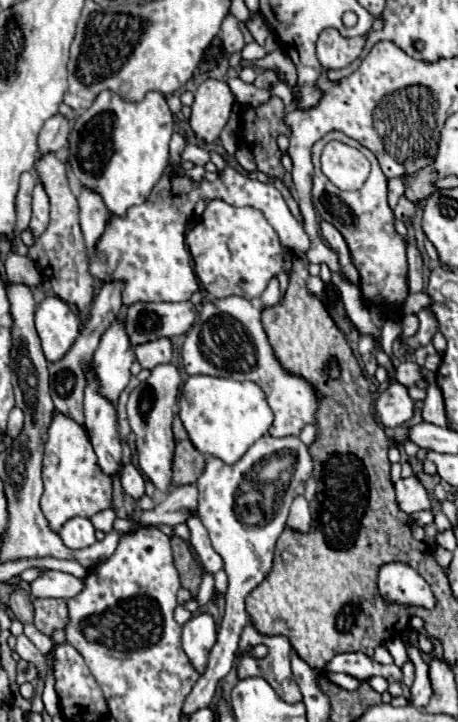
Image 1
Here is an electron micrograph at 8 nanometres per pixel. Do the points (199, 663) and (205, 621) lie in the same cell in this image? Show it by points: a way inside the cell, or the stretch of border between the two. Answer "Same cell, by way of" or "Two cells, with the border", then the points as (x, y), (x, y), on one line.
Same cell, by way of (198, 653)

